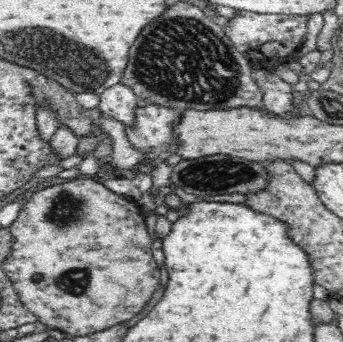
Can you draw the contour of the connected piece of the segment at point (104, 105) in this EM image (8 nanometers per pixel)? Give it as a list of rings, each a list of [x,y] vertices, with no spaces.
[[[119,82],[103,91],[99,98],[98,112],[104,113],[124,125],[130,124],[131,126],[133,124],[134,116],[136,116],[134,115],[136,103],[138,103],[134,90]]]

